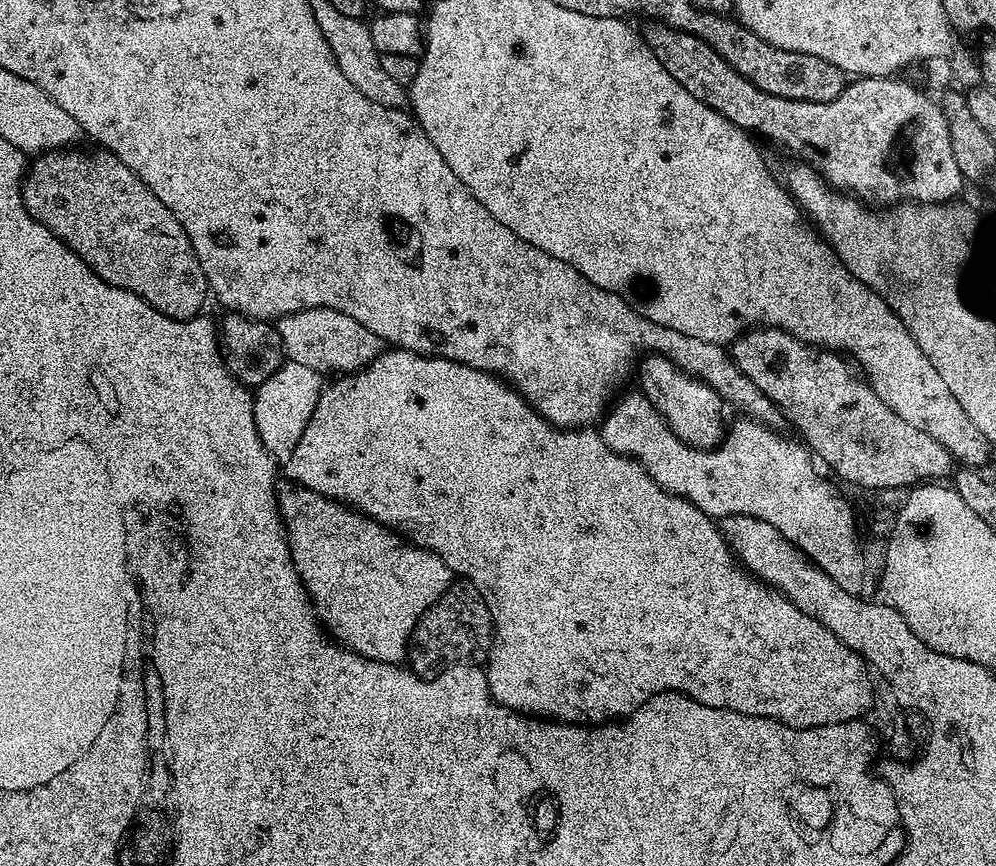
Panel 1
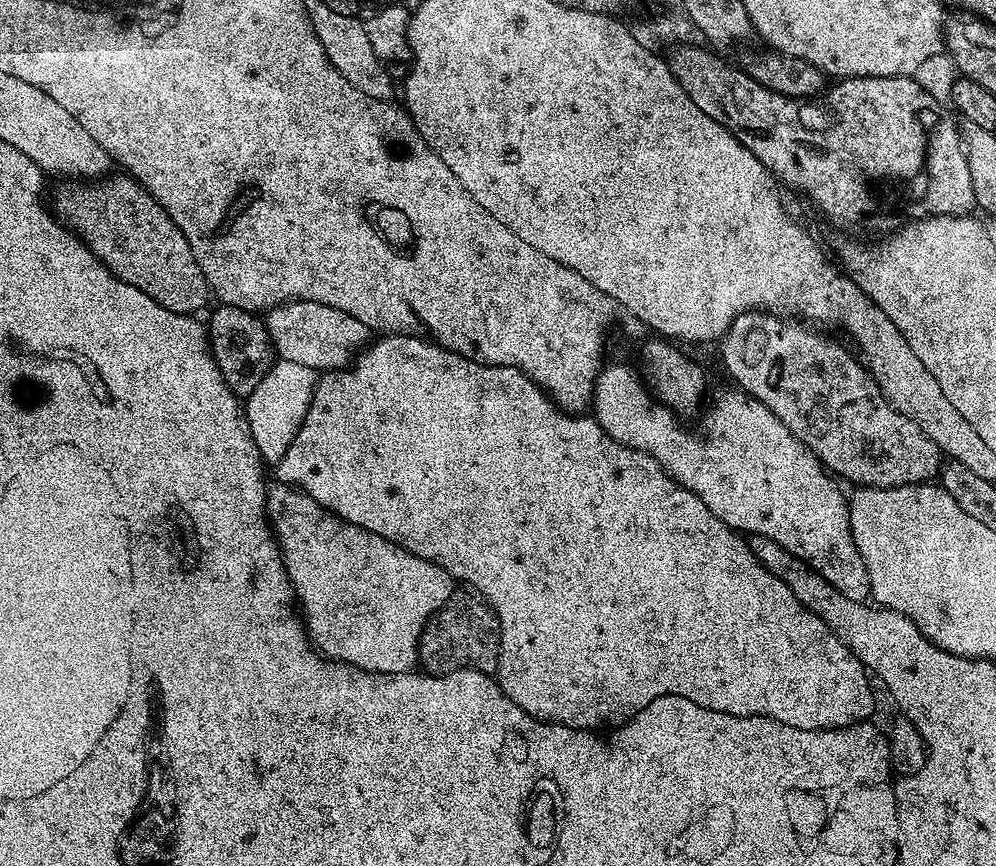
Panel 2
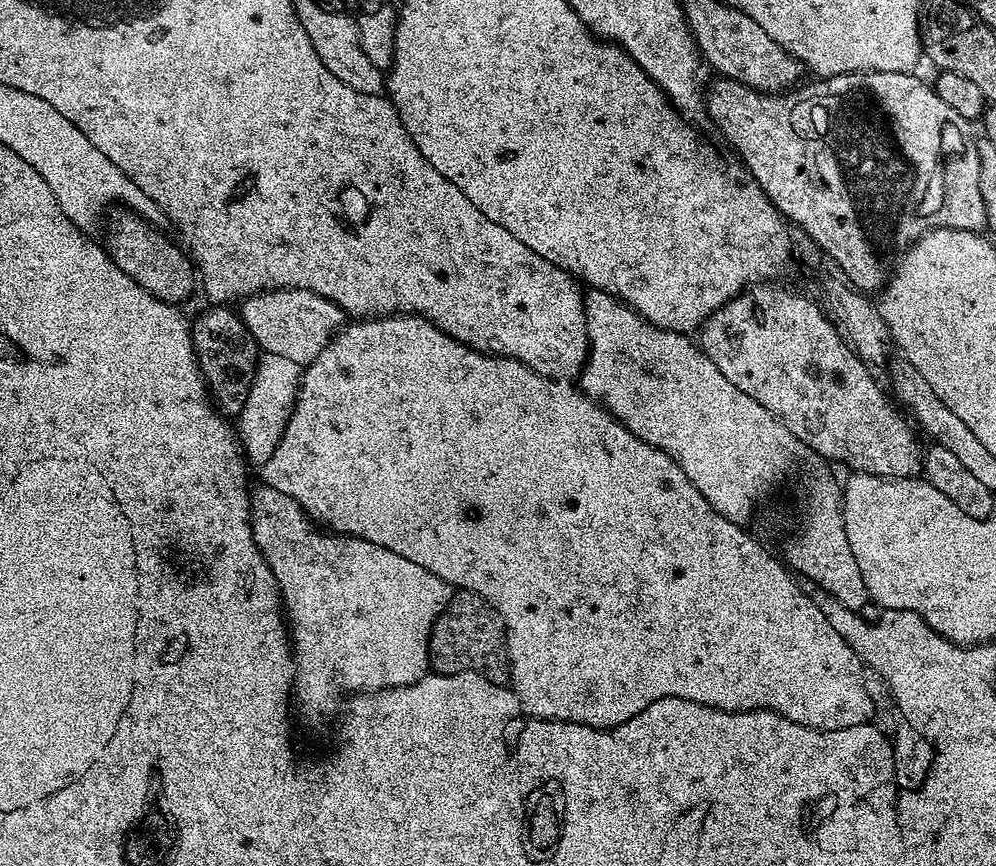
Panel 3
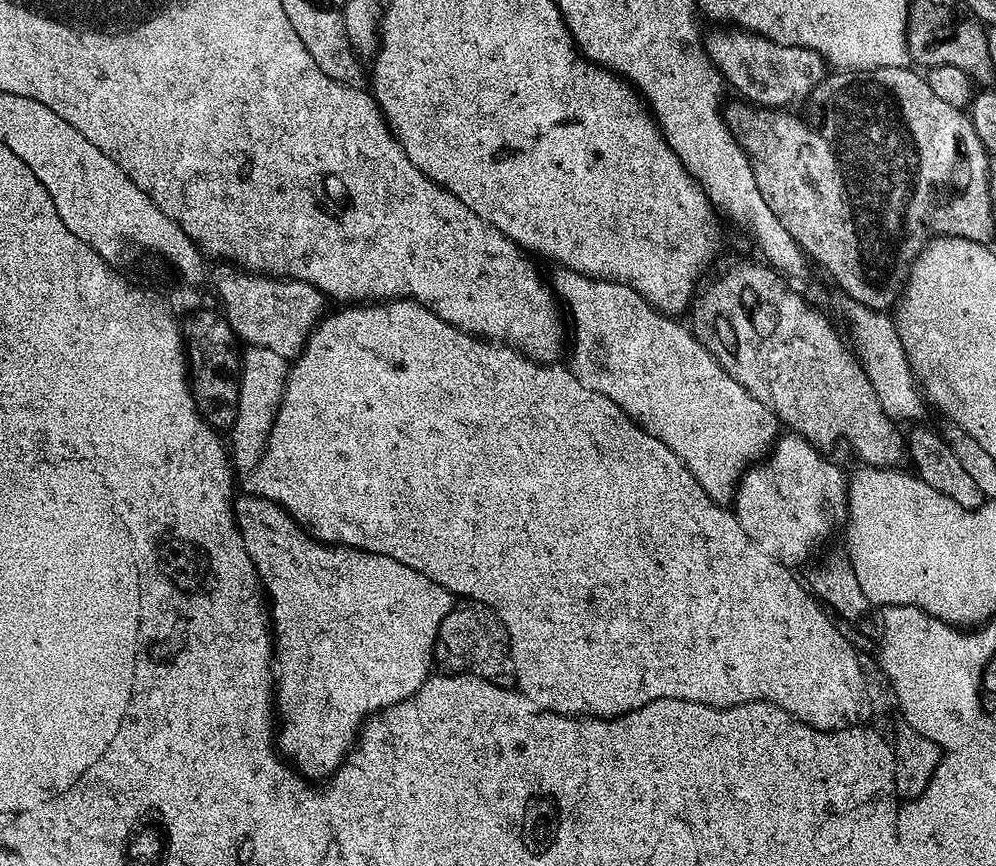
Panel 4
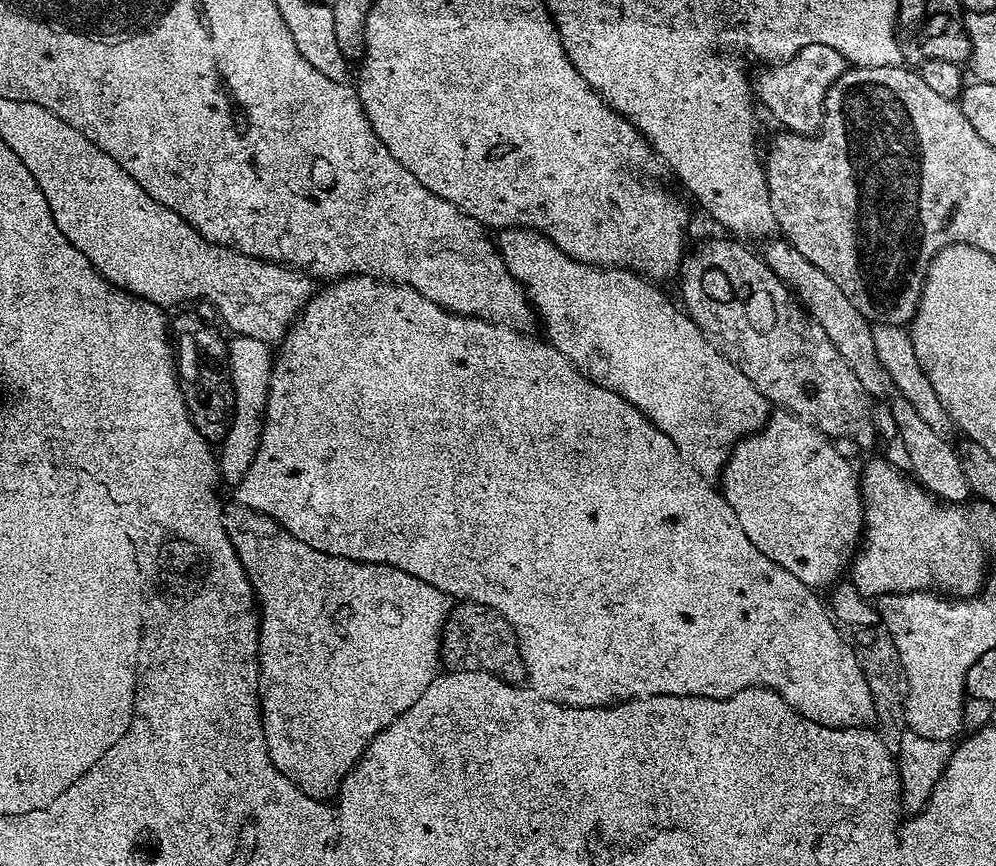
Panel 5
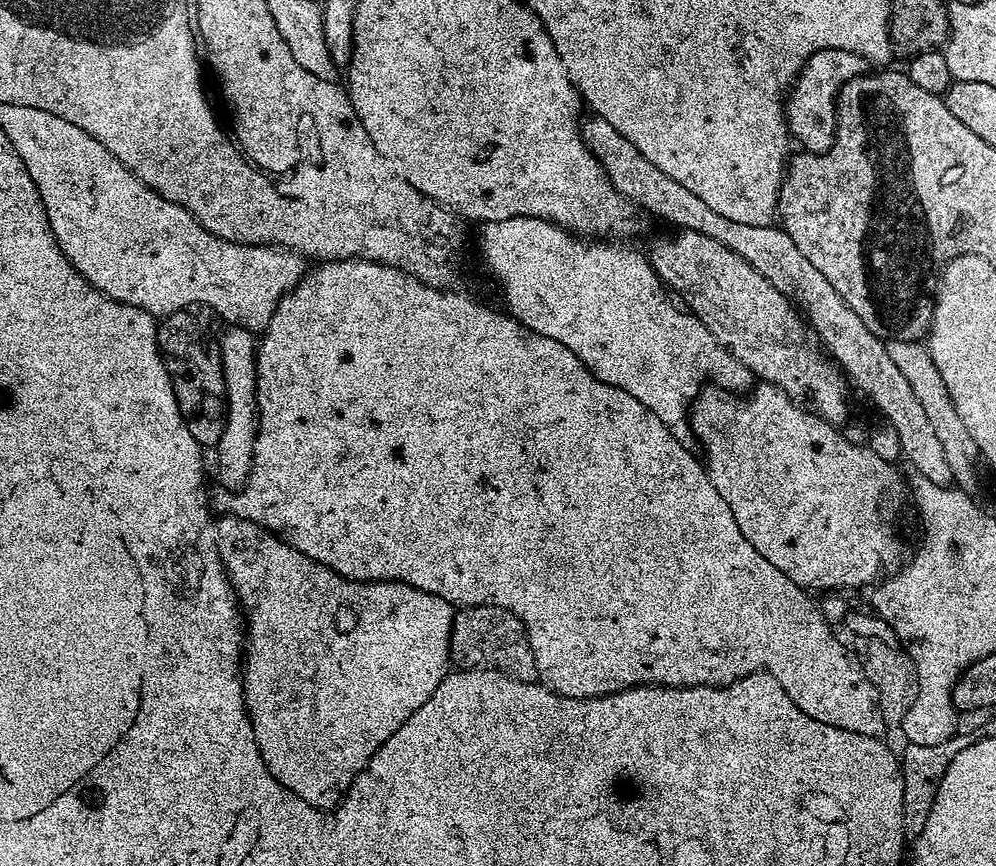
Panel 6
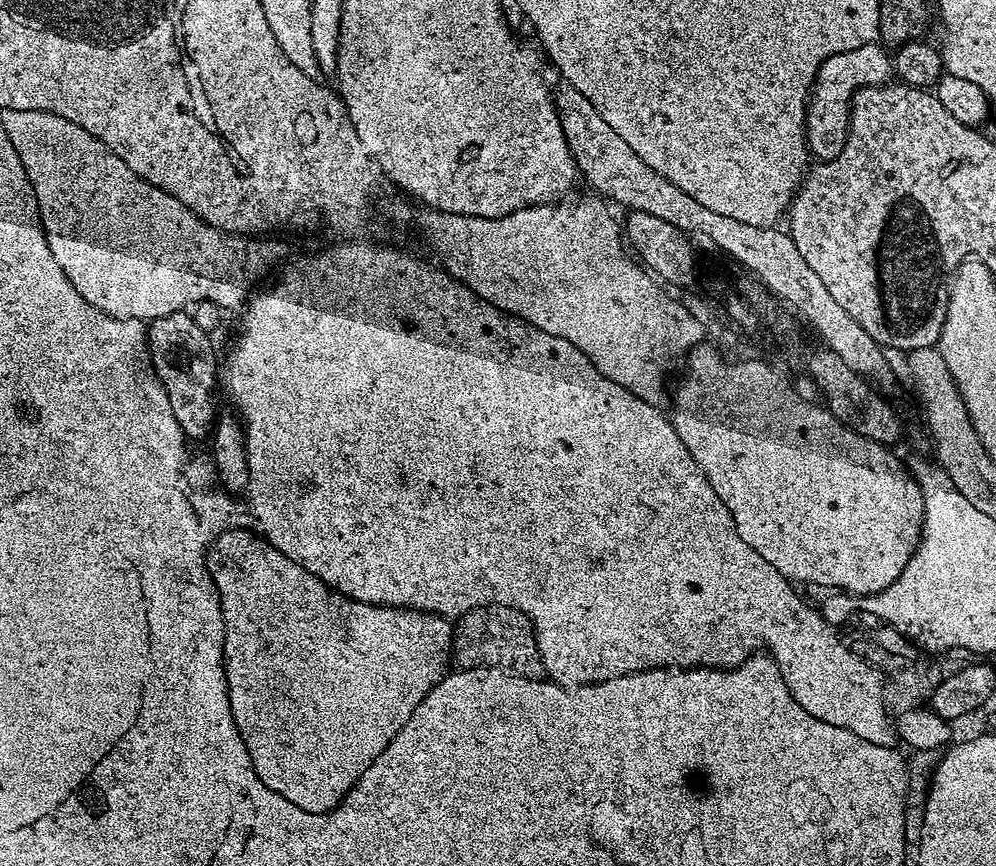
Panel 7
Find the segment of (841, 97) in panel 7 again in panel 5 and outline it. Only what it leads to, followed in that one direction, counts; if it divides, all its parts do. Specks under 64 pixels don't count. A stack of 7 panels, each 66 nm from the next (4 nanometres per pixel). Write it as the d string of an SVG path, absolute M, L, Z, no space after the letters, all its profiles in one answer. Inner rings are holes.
M811 44L802 50L798 50L794 55L788 57L783 62L773 63L771 66L764 66L756 76L756 96L764 103L764 108L777 120L779 126L785 132L793 132L799 136L810 136L821 131L826 119L824 114L824 103L828 97L830 86L838 82L838 78L847 72L850 65L838 50L833 50L831 46L821 44Z

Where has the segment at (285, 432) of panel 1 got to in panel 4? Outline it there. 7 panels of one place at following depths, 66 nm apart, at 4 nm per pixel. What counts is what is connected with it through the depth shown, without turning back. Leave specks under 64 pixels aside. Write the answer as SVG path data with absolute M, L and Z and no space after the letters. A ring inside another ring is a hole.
M248 346L240 357L240 393L238 394L238 418L230 429L230 459L237 473L247 474L258 466L274 426L274 418L280 409L284 383L288 377L289 361L266 346Z

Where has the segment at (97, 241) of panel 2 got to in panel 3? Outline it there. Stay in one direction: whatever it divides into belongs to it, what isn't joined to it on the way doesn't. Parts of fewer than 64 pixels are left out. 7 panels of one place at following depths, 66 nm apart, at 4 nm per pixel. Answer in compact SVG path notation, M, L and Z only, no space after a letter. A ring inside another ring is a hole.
M120 210L113 218L112 233L108 236L108 244L106 243L108 256L118 266L118 270L130 274L130 278L134 278L134 282L138 282L142 290L154 294L154 298L167 304L183 305L183 300L195 288L197 291L197 269L189 253L175 239L167 240L158 229L151 228L140 216L143 215L132 210Z

